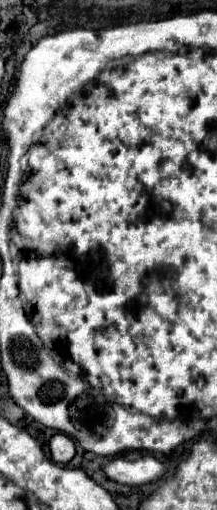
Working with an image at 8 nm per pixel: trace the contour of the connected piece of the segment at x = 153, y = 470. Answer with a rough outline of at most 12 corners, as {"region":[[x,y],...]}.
{"region":[[123,453],[105,467],[111,481],[155,483],[167,469],[153,455]]}

